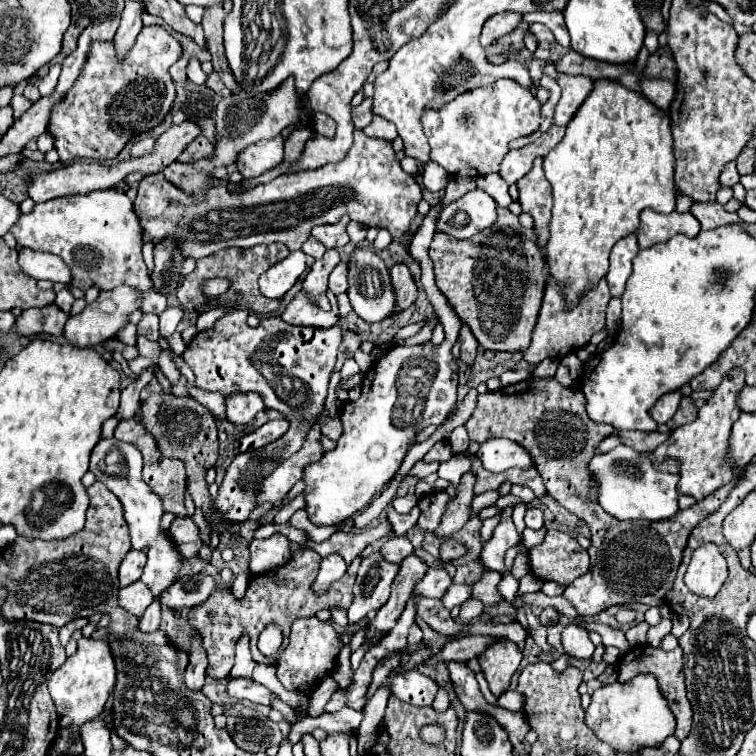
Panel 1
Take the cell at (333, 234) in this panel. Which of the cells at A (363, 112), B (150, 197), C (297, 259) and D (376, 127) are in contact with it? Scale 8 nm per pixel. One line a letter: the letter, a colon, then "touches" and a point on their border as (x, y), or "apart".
A: apart
B: touches (330, 223)
C: apart
D: apart

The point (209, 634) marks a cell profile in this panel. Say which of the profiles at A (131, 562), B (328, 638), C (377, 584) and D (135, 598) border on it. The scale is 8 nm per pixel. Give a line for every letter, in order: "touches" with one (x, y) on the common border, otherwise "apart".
A: apart
B: touches (292, 624)
C: touches (352, 585)
D: apart

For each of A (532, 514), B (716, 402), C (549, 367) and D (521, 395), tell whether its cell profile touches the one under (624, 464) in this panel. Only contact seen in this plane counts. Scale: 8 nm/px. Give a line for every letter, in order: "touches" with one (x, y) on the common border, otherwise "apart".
A: apart
B: touches (676, 486)
C: apart
D: touches (632, 520)

